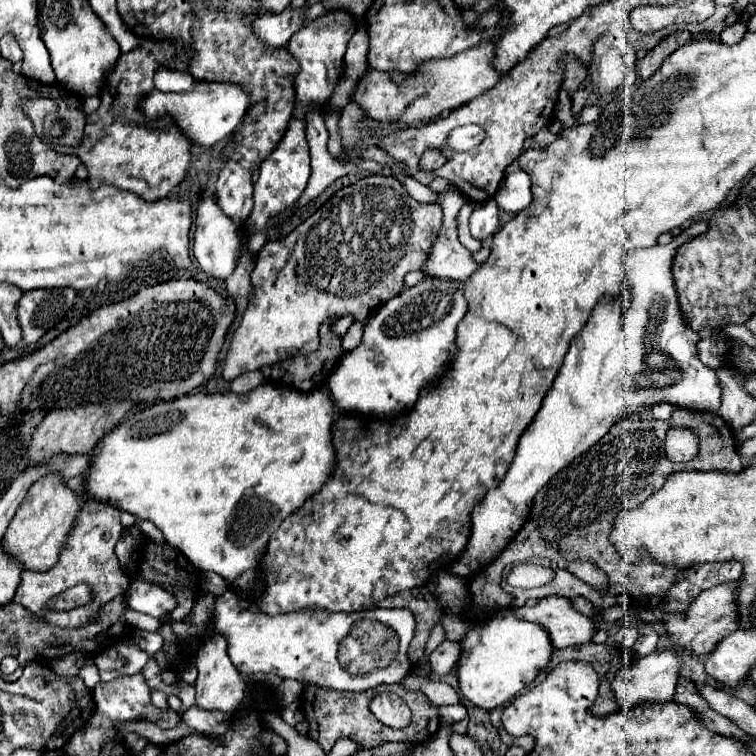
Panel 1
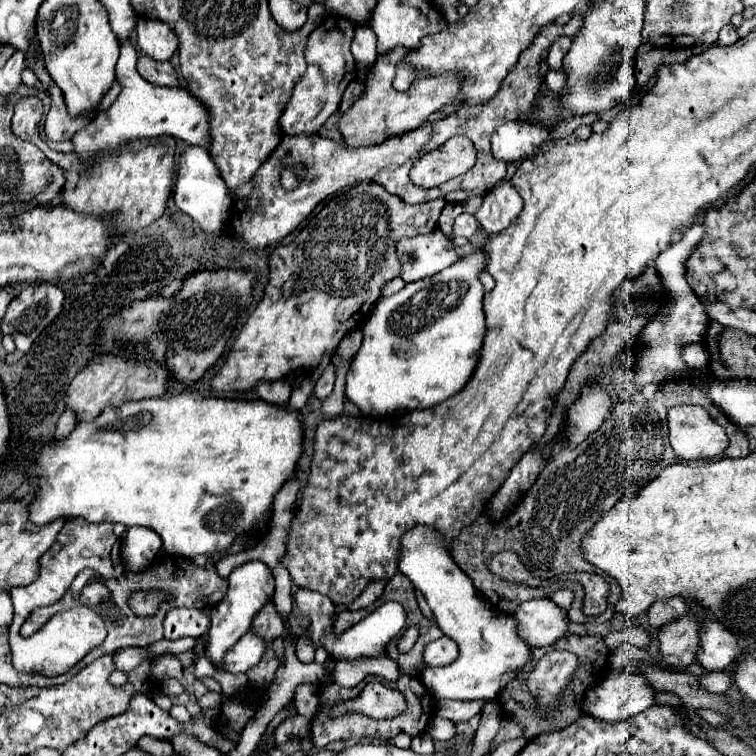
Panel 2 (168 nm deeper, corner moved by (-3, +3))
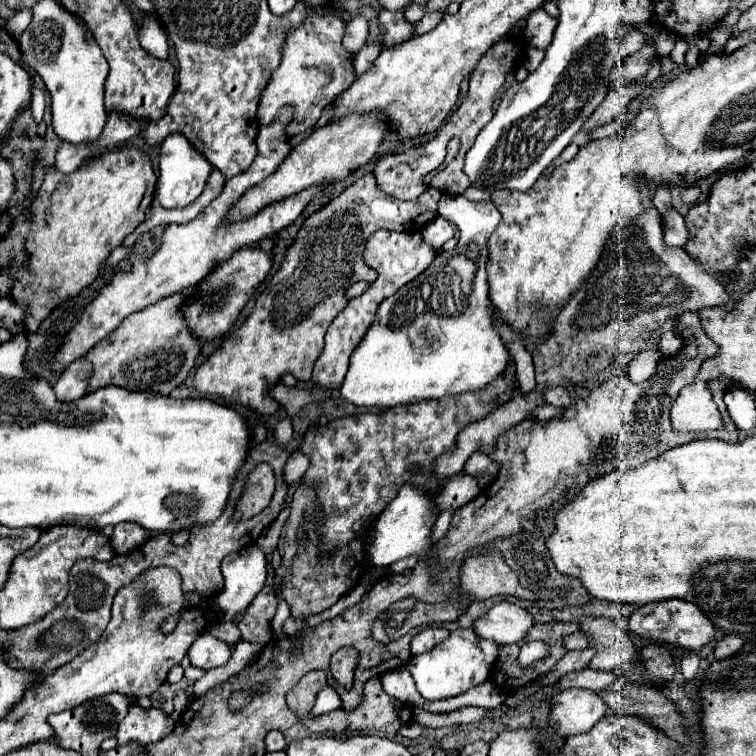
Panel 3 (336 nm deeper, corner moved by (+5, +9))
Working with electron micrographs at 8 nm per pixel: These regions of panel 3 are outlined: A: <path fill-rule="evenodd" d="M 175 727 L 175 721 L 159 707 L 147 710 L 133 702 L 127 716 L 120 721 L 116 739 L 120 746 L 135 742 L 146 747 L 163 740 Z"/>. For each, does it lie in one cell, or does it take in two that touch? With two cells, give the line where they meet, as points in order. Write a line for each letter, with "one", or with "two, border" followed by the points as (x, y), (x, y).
A: one

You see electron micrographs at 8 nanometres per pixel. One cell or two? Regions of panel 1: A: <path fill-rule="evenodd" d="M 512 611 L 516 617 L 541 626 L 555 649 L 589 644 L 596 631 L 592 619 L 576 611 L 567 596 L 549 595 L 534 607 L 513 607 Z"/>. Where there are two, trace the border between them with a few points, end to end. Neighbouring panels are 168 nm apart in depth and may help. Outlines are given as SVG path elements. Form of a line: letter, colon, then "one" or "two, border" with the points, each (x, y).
A: one

